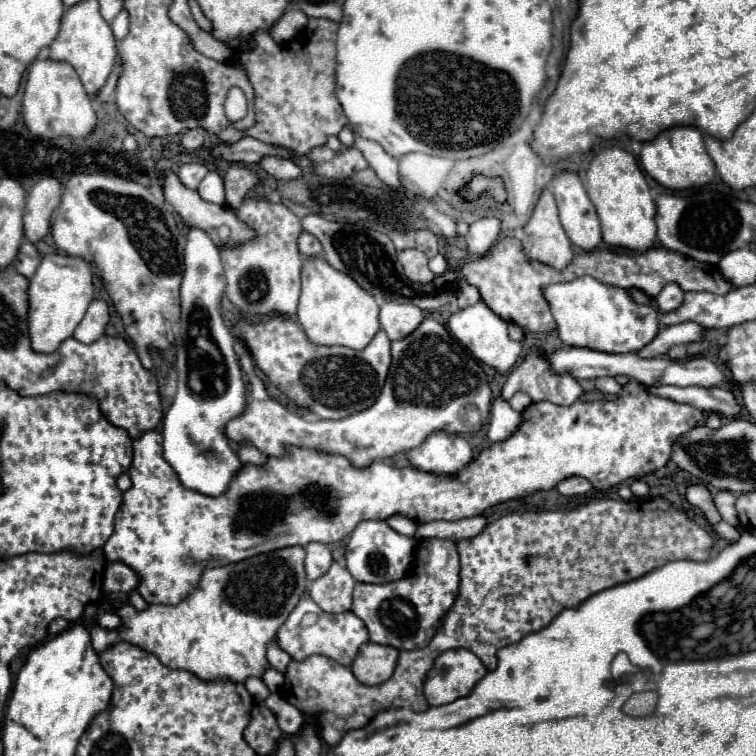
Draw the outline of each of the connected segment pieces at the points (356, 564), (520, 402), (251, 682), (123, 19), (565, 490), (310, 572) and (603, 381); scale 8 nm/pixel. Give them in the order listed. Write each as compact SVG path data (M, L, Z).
M376 519L362 521L348 539L346 567L358 583L392 583L404 577L412 561L414 547L416 547L414 539L396 533L392 527L386 525L386 521L376 521Z
M518 391L508 403L510 403L510 407L514 407L514 411L522 411L522 409L526 409L526 407L532 403L532 399L530 399L526 393Z
M256 677L246 679L244 687L246 687L246 689L250 691L250 695L252 695L252 697L256 697L256 699L266 699L266 697L270 695L270 691L268 691L266 683L264 683L262 679L256 679Z
M120 11L110 27L112 27L112 33L114 33L116 41L122 41L128 35L128 13Z
M568 477L568 479L560 481L556 489L564 497L576 497L576 495L586 495L592 489L592 485L582 477Z
M310 543L306 547L306 575L308 581L318 579L330 569L332 563L332 553L324 543Z
M600 377L596 379L596 389L600 393L608 393L608 395L616 395L620 391L620 385L616 383L614 377Z

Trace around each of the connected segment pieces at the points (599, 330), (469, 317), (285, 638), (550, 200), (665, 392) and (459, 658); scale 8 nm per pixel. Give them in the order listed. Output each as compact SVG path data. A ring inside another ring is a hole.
M588 275L570 283L558 283L544 289L544 297L558 325L558 335L566 347L590 347L606 353L636 353L648 345L658 329L658 315L652 307L636 305L626 289L604 285Z
M482 301L454 313L449 318L447 327L462 345L466 345L472 351L472 355L476 359L480 359L482 363L494 367L498 373L510 373L512 367L516 365L520 353L522 353L522 343L512 341L508 337L508 323L502 317L498 317L494 311L490 311Z
M304 593L300 597L300 603L296 605L296 609L290 613L288 621L280 627L278 631L278 645L282 651L286 651L294 661L302 661L310 655L324 655L324 657L330 657L334 659L336 663L340 665L352 665L358 649L362 643L368 641L368 631L366 631L366 625L362 623L362 619L358 619L352 611L346 611L346 613L338 613L338 615L330 615L330 613L324 613L312 599L308 593ZM306 613L314 613L318 619L314 625L308 625L308 627L302 627L300 621Z
M548 189L542 191L530 221L524 227L522 247L530 259L538 259L540 263L546 263L558 271L566 269L574 257L572 243L558 219L556 201Z
M660 385L660 387L648 387L650 393L658 397L668 397L676 403L688 403L696 405L698 409L706 413L718 413L724 417L736 417L740 413L740 403L728 389L712 387L674 387L674 385Z
M468 649L444 651L424 685L424 695L432 707L452 703L472 693L476 683L488 673L482 661Z

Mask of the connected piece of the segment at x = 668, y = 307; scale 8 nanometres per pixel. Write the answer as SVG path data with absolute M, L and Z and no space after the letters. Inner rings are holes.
M668 283L656 297L656 303L660 307L660 311L672 311L682 303L684 291L678 287L678 283Z

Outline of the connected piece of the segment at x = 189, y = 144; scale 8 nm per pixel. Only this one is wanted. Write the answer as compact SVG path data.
M188 129L182 137L182 145L188 149L188 151L198 151L198 149L204 149L204 135L206 131L204 129Z

